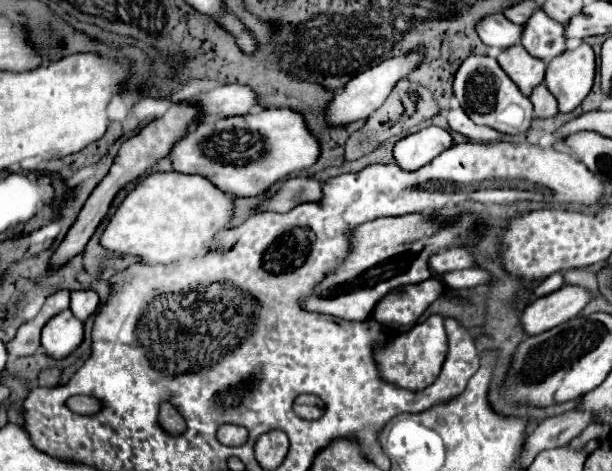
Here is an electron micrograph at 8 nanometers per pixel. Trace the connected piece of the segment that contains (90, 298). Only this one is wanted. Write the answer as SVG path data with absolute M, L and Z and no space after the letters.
M74 291L72 293L72 303L70 311L74 313L76 319L86 321L98 307L98 293L96 291Z

